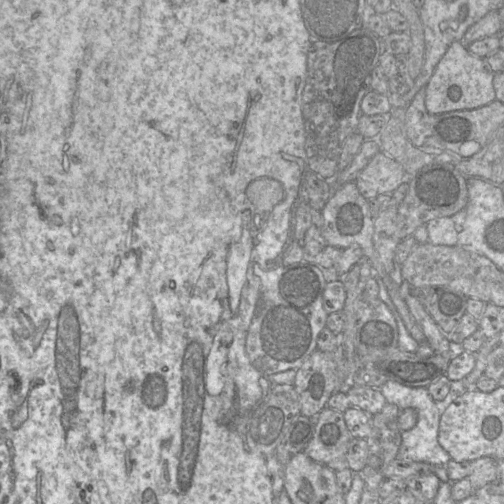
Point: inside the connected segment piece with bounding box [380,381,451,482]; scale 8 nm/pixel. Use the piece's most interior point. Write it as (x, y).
(420, 444)

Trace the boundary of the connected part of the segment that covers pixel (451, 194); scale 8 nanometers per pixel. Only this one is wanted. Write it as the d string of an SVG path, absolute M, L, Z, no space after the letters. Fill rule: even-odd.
M431 164L413 176L408 176L408 191L400 204L391 204L382 209L374 219L373 245L385 271L397 286L403 282L401 265L395 260L398 244L421 225L439 217L447 217L461 211L468 203L466 178L450 164Z

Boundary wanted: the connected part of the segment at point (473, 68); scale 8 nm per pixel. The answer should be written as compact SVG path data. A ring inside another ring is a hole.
M453 41L436 66L426 85L425 104L430 114L477 109L496 99L494 73L487 66L485 58L473 55L467 47L462 41Z

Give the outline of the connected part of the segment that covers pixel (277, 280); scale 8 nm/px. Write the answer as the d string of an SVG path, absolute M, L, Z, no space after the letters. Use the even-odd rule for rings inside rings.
M306 261L270 269L253 265L254 274L260 279L260 288L246 337L246 352L251 364L262 374L297 370L317 350L317 339L326 327L328 316L323 308L326 281L321 269Z

